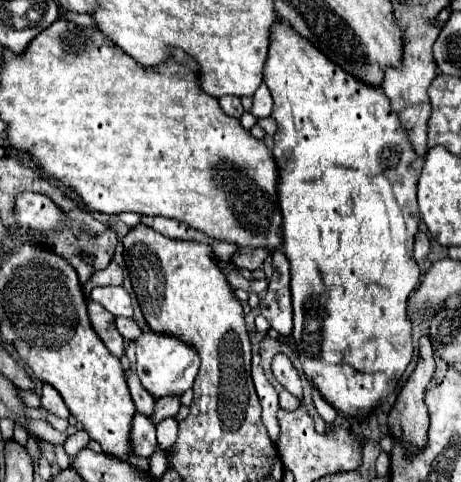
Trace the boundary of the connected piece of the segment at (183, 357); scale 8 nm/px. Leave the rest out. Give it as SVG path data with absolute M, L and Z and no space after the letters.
M144 332L138 340L134 340L134 344L136 344L138 376L150 396L154 398L180 396L192 386L200 366L200 356L192 346L180 342L178 338L170 338L166 334L156 332Z

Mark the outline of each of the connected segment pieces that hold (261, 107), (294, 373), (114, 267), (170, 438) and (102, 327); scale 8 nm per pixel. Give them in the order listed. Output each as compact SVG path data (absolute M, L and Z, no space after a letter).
M262 84L254 94L252 114L258 118L264 118L264 116L270 116L270 110L272 110L272 96L270 96L270 90L266 88L266 84Z
M276 354L272 360L272 374L274 378L290 392L296 390L304 390L302 388L302 376L298 374L298 370L292 366L292 362L288 360L286 354Z
M113 260L108 264L108 268L94 272L94 274L90 276L90 282L82 284L82 290L84 290L86 294L90 294L90 290L96 288L96 286L118 286L118 284L123 283L123 280L124 269Z
M166 418L156 426L156 436L158 444L164 452L170 450L170 446L176 442L176 432L178 432L178 422L174 418Z
M86 298L86 302L88 302L88 318L90 318L92 328L100 334L100 340L106 344L106 348L108 348L114 356L122 358L122 356L124 356L124 338L122 338L120 332L116 330L114 316L112 316L106 308L98 306L94 300Z

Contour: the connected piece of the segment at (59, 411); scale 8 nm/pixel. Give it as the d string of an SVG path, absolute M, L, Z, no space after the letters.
M44 384L44 388L42 388L42 406L46 410L50 410L58 418L68 418L70 416L68 408L66 408L66 404L62 400L62 396L50 384Z

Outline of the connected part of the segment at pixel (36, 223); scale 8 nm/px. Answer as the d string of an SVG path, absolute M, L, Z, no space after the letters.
M24 192L16 200L16 212L14 212L18 224L22 226L22 232L28 234L30 230L56 230L66 222L66 216L54 206L54 202L42 194L30 194Z

